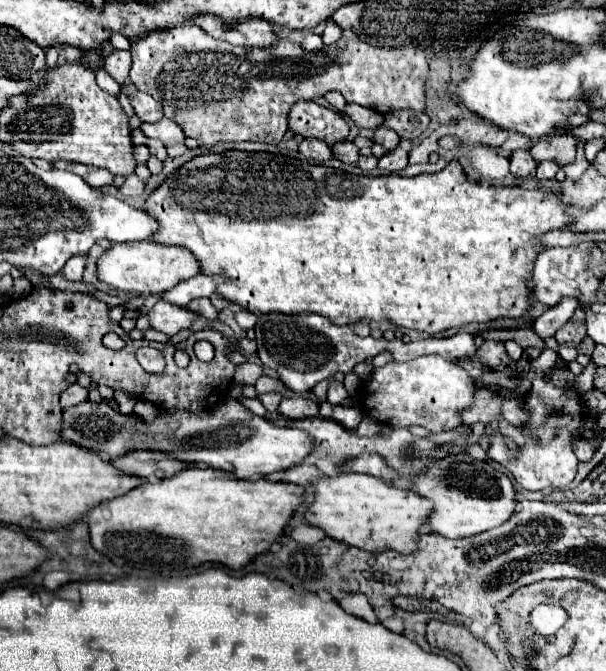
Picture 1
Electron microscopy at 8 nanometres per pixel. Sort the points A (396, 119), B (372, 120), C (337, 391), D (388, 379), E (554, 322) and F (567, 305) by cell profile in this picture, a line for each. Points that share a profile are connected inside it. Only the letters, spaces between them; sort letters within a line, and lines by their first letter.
A
B
C
D
E F

